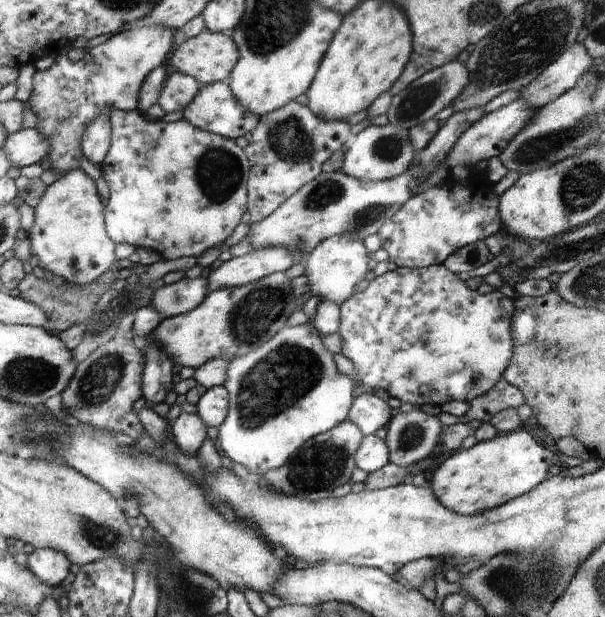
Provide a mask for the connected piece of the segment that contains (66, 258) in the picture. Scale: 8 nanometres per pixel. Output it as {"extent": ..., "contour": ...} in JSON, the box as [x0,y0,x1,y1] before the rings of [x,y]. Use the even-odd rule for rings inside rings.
{"extent":[27,169,114,285],"contour":[[[74,169],[71,172],[58,175],[57,179],[45,188],[38,204],[34,207],[35,219],[32,227],[27,231],[30,239],[31,254],[38,258],[40,268],[48,270],[66,283],[71,285],[84,285],[94,282],[98,277],[107,272],[114,264],[114,240],[104,230],[105,212],[94,180],[90,180],[82,169]]]}

